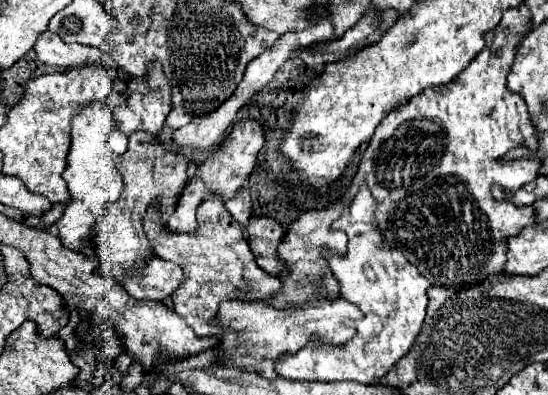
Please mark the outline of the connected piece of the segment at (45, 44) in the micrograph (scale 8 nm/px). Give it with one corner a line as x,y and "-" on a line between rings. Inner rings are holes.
48,30
44,34
40,34
40,38
36,38
34,52
40,62
50,64
50,66
60,66
60,68
76,68
82,64
92,64
104,56
104,52
100,48
66,44

